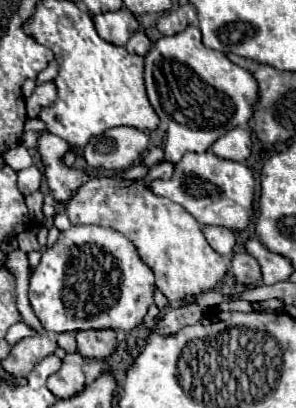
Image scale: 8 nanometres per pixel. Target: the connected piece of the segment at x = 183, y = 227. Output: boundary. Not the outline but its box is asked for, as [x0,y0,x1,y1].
[66,162,228,300]

